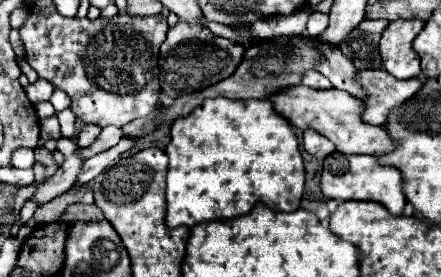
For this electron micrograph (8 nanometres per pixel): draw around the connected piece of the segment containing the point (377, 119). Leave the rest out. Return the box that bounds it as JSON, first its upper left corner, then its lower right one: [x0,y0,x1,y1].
[357,70,423,126]

